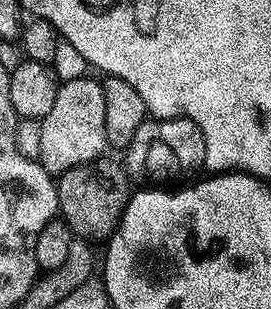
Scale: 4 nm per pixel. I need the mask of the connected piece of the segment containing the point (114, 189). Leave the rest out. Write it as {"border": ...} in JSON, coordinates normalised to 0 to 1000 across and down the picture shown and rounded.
{"border":[[[373,505],[321,524],[288,531],[218,566],[207,589],[214,621],[218,702],[262,738],[284,773],[328,790],[395,786],[413,754],[443,735],[458,680],[472,667],[480,638],[480,579],[472,560],[439,521],[402,505]]]}

